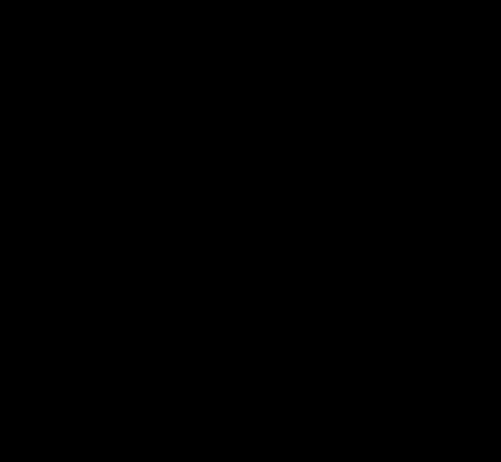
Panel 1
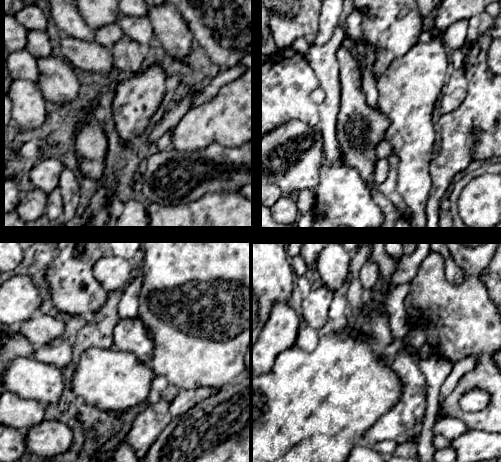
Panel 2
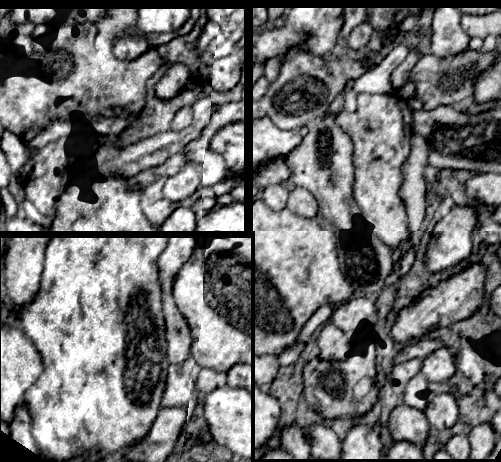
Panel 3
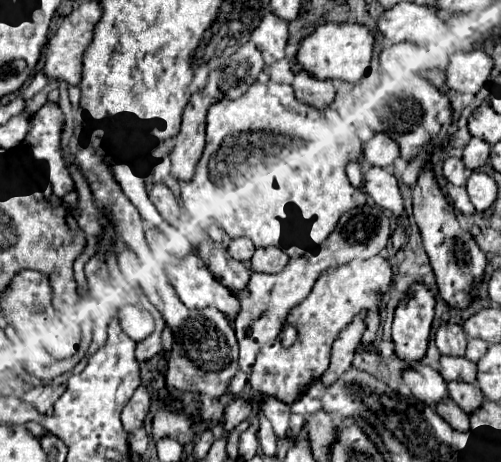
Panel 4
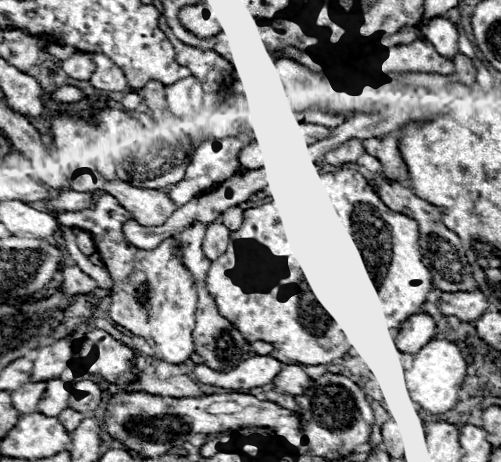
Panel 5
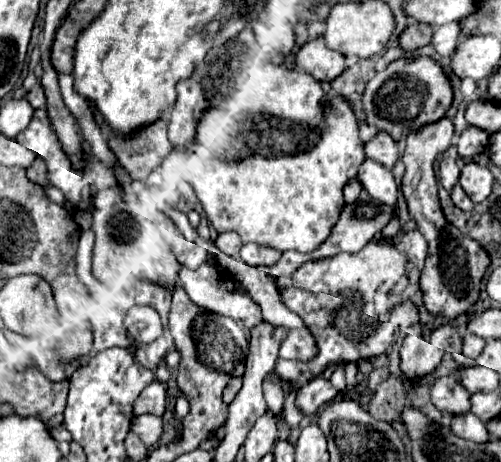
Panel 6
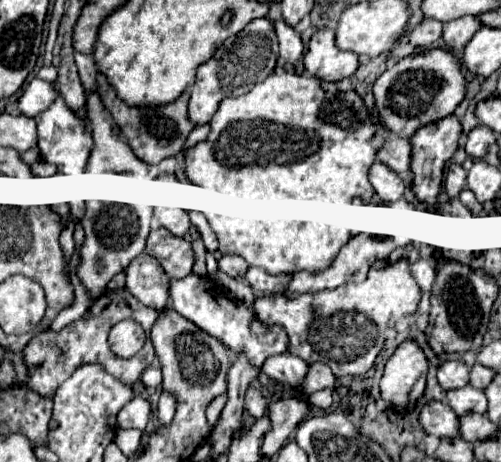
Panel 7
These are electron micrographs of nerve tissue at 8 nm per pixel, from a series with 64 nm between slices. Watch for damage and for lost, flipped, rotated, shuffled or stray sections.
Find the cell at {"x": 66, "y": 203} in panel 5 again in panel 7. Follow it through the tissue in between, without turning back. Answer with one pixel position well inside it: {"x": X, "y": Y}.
{"x": 255, "y": 403}

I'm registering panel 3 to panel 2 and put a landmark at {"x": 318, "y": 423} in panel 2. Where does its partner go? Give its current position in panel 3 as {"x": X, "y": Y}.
{"x": 89, "y": 244}

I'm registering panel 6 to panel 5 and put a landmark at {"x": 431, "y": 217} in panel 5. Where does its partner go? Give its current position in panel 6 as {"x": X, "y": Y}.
{"x": 189, "y": 95}

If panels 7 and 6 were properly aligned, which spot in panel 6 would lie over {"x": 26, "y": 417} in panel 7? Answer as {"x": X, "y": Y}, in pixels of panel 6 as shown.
{"x": 43, "y": 397}

